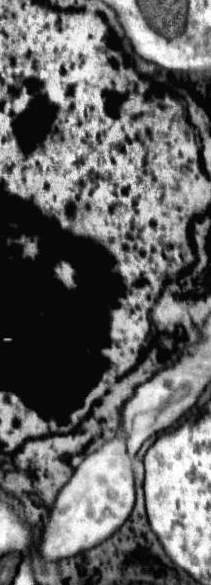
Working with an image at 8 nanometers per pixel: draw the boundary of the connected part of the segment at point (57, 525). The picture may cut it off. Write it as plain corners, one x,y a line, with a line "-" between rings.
114,437
102,449
88,455
72,479
58,491
48,509
42,537
38,543
44,561
58,561
86,551
108,539
130,515
134,507
132,459
126,453
126,439

